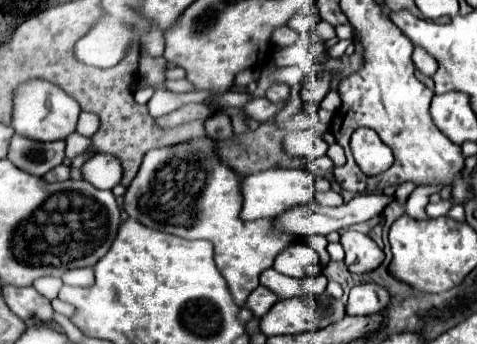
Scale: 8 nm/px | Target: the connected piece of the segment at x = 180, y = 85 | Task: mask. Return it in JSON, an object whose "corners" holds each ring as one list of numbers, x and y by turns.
{"corners":[[179,79,174,82,165,80,164,88,174,93,188,93,193,91,192,85,186,79]]}

